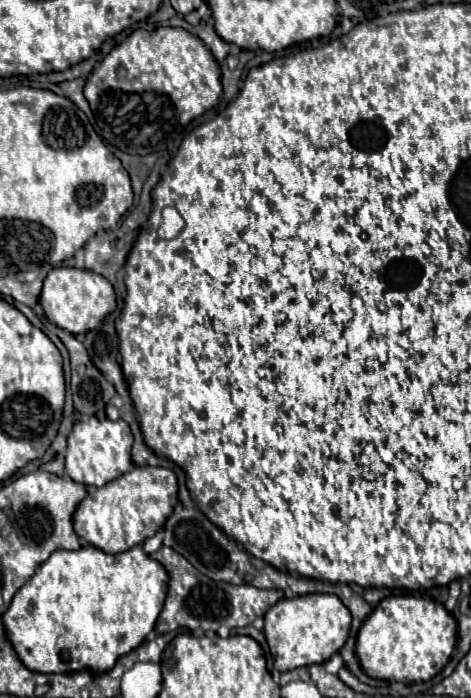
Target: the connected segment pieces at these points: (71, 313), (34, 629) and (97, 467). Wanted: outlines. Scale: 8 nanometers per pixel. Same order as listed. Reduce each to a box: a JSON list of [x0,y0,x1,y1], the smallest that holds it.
[[39,268,115,334],[3,546,167,674],[65,416,133,486]]

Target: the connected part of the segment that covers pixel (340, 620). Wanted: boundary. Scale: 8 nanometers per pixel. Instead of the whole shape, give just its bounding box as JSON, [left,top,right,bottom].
[265,594,351,672]

